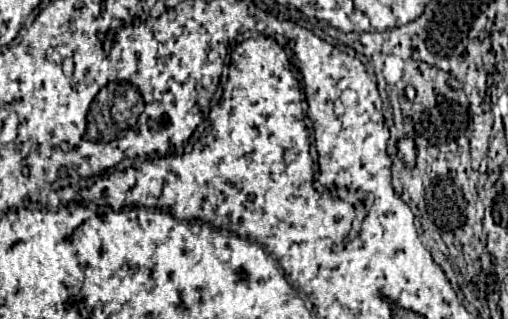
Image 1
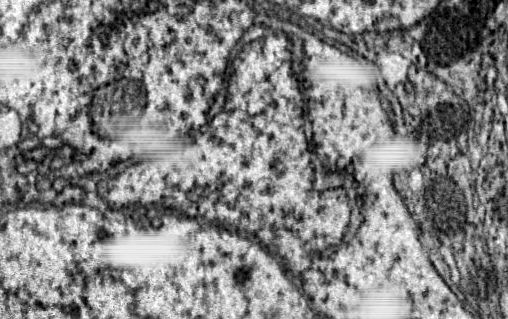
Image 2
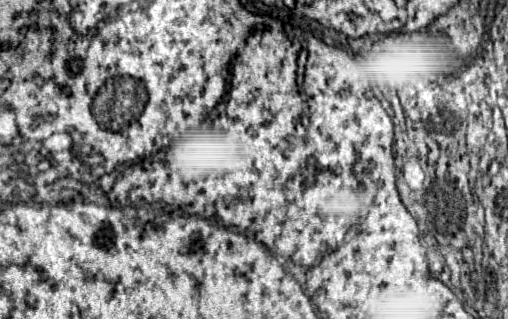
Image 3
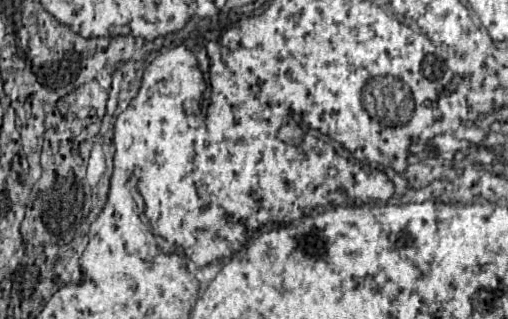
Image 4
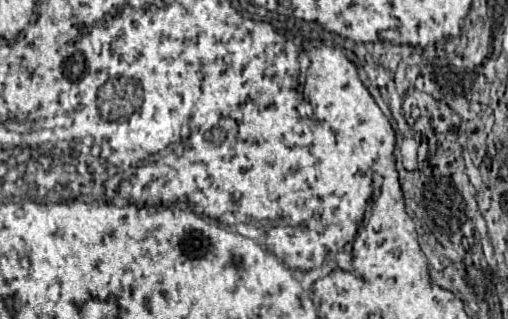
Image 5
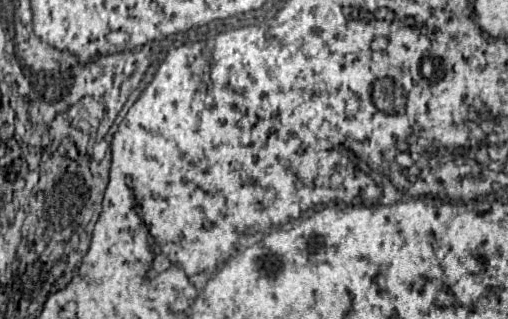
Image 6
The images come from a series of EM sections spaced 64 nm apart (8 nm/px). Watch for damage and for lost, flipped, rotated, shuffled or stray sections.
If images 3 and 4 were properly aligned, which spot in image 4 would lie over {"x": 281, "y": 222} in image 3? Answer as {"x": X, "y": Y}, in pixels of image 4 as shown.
{"x": 226, "y": 222}

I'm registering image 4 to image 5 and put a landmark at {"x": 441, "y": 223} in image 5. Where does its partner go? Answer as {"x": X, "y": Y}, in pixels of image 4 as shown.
{"x": 66, "y": 223}

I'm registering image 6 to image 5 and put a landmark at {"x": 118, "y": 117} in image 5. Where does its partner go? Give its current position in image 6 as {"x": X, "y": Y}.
{"x": 389, "y": 117}

